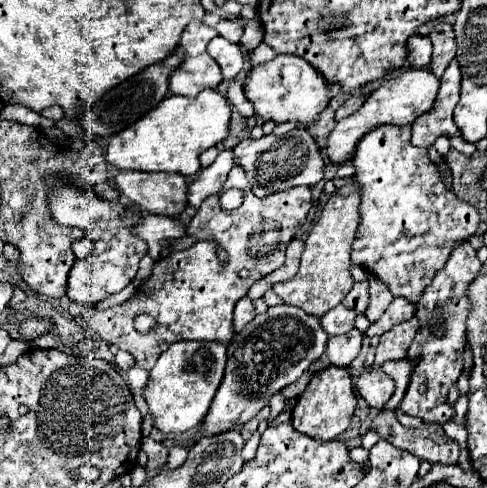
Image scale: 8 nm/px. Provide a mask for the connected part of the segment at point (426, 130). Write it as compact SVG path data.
M452 60L442 76L442 84L434 108L412 122L414 146L428 148L440 136L450 136L450 138L460 136L460 130L452 118L452 110L458 104L458 80L460 80L460 66L456 60Z

